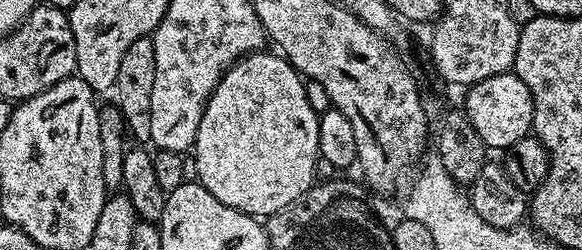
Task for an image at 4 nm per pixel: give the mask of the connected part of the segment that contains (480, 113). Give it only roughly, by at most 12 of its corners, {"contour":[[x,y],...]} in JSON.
{"contour":[[512,72],[465,91],[472,128],[491,151],[531,133],[528,84]]}

